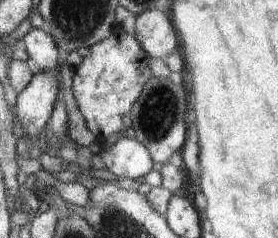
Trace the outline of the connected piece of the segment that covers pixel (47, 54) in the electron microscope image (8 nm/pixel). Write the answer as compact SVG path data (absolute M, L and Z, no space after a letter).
M30 28L21 45L29 55L29 61L36 70L54 72L59 67L59 49L54 38L44 28Z

